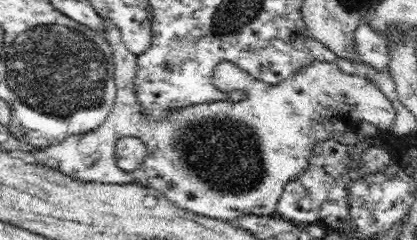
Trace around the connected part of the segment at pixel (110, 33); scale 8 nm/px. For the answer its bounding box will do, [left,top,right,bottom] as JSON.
[31,18,400,222]

